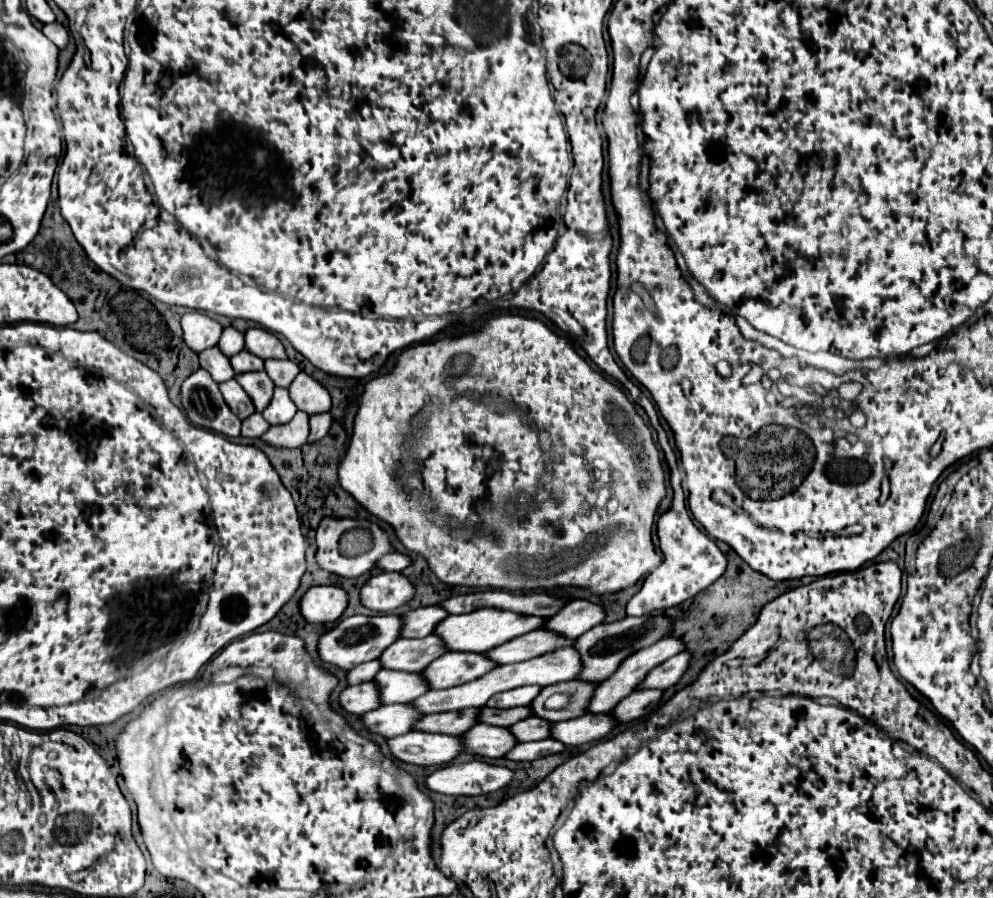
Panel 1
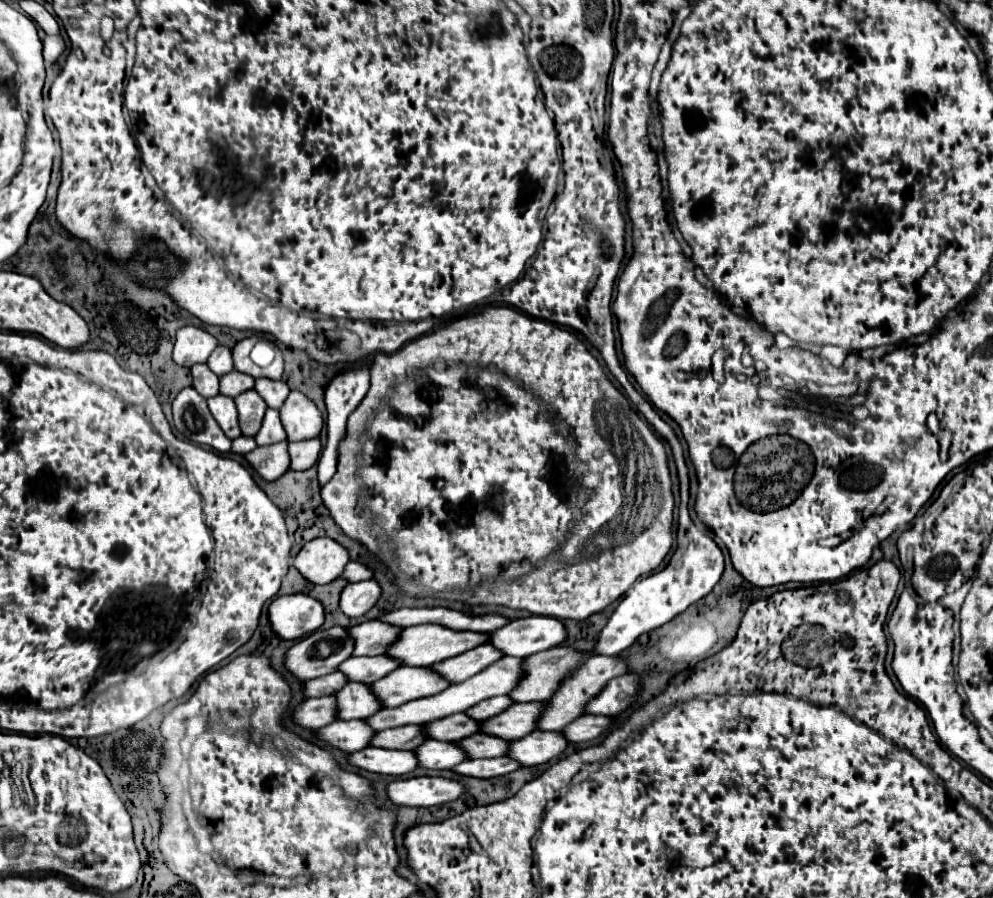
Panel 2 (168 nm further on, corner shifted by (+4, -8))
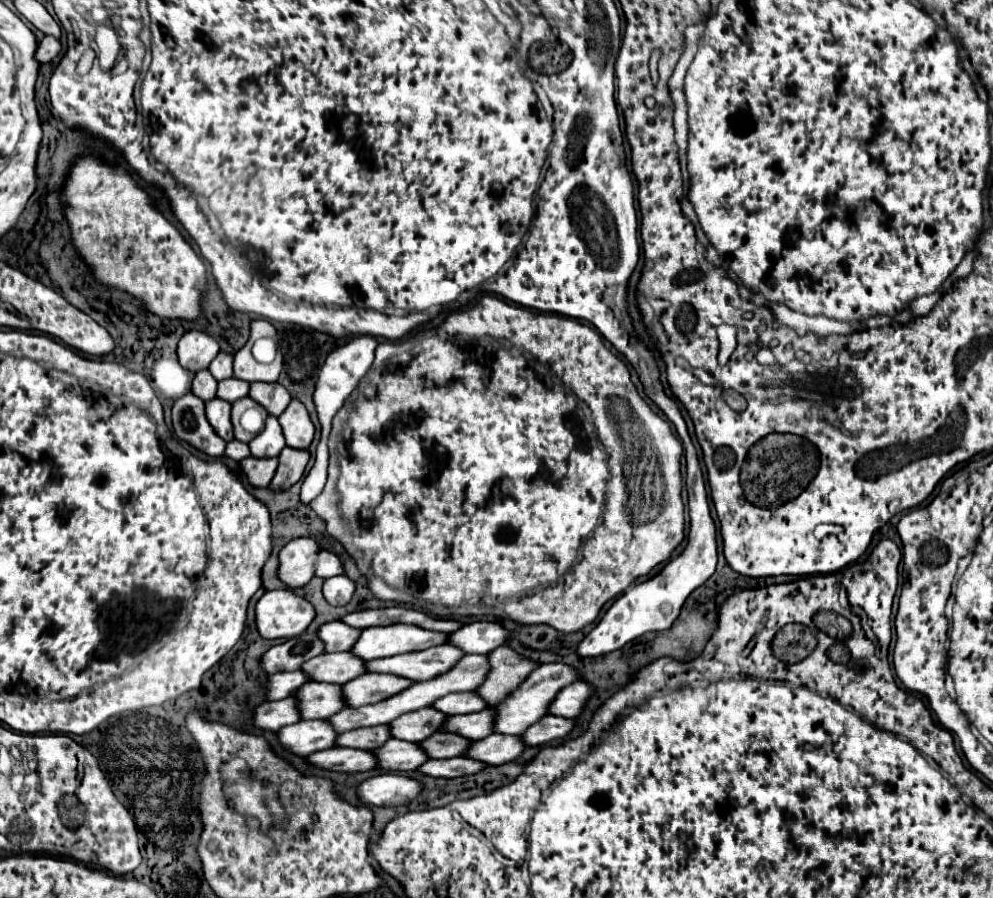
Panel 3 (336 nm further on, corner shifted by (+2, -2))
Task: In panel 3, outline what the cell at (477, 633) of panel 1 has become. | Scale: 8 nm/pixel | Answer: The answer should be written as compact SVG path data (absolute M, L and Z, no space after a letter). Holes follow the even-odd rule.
M391 624L391 626L377 626L365 628L359 642L355 644L353 654L359 654L363 660L375 658L389 658L397 654L427 650L433 646L441 646L449 642L447 632L433 632L413 624Z

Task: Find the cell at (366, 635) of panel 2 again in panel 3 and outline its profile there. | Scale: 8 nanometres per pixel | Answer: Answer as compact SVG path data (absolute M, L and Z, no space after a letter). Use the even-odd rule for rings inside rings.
M341 620L335 622L327 622L319 628L319 636L327 642L327 652L349 652L363 630L353 628Z

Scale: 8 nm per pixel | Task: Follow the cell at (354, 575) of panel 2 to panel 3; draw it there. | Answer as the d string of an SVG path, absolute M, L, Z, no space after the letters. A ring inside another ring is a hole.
M323 550L323 552L319 552L319 562L317 562L317 576L321 576L321 578L331 578L331 576L339 576L339 574L343 574L345 570L343 570L343 564L341 564L341 560L337 558L337 554L333 554L333 552L327 552L327 550Z

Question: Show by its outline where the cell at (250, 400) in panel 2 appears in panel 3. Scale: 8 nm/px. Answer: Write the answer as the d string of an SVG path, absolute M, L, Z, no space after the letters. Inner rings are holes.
M245 396L233 402L231 420L235 426L235 438L241 442L251 442L265 426L267 410L255 402L253 398Z

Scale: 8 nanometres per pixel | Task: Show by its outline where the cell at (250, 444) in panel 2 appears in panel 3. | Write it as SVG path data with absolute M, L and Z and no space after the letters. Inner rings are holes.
M231 440L227 442L227 450L225 450L225 456L229 456L231 460L243 460L245 456L249 456L249 446L245 442L239 442L239 440Z

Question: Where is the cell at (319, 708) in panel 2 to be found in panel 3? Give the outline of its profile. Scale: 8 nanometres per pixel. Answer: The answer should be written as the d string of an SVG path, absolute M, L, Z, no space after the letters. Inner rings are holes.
M295 696L279 700L279 702L265 702L255 708L253 722L263 730L281 730L283 726L295 724L301 720L299 700Z

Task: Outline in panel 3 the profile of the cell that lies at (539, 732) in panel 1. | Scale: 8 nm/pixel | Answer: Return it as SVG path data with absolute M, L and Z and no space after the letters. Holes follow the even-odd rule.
M449 732L433 734L433 738L427 738L427 742L423 742L423 750L427 750L431 758L463 756L469 750L469 746L471 746L471 740L459 734L449 734Z

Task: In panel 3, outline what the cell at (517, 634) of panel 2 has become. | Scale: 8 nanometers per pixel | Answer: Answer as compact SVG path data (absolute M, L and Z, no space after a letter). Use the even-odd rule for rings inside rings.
M473 622L451 634L451 642L467 654L489 654L509 640L511 632L499 622Z

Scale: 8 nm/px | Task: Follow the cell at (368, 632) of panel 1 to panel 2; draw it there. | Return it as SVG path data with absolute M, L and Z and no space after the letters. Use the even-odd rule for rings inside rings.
M335 626L301 638L285 652L283 664L297 680L311 680L335 672L351 652L353 640L349 640L347 630Z

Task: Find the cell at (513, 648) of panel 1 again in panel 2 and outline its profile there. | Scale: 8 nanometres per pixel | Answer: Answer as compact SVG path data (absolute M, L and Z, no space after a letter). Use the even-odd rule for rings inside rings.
M481 644L481 648L471 648L469 652L463 652L461 656L453 656L449 660L443 660L441 664L429 666L431 670L437 670L439 676L445 676L445 680L451 680L451 684L459 684L473 674L481 672L491 662L499 660L503 654L495 650L489 644Z

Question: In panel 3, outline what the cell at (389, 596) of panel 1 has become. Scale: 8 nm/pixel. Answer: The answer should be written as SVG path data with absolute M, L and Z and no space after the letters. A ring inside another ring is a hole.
M333 576L325 580L323 596L331 606L345 606L351 602L353 594L357 590L357 584L347 576Z

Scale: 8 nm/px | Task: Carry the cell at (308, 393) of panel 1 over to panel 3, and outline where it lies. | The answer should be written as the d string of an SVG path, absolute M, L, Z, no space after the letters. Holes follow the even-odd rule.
M293 398L289 402L285 412L279 416L279 424L283 426L283 436L287 440L287 446L307 448L313 442L315 426L313 426L309 412L301 400Z

